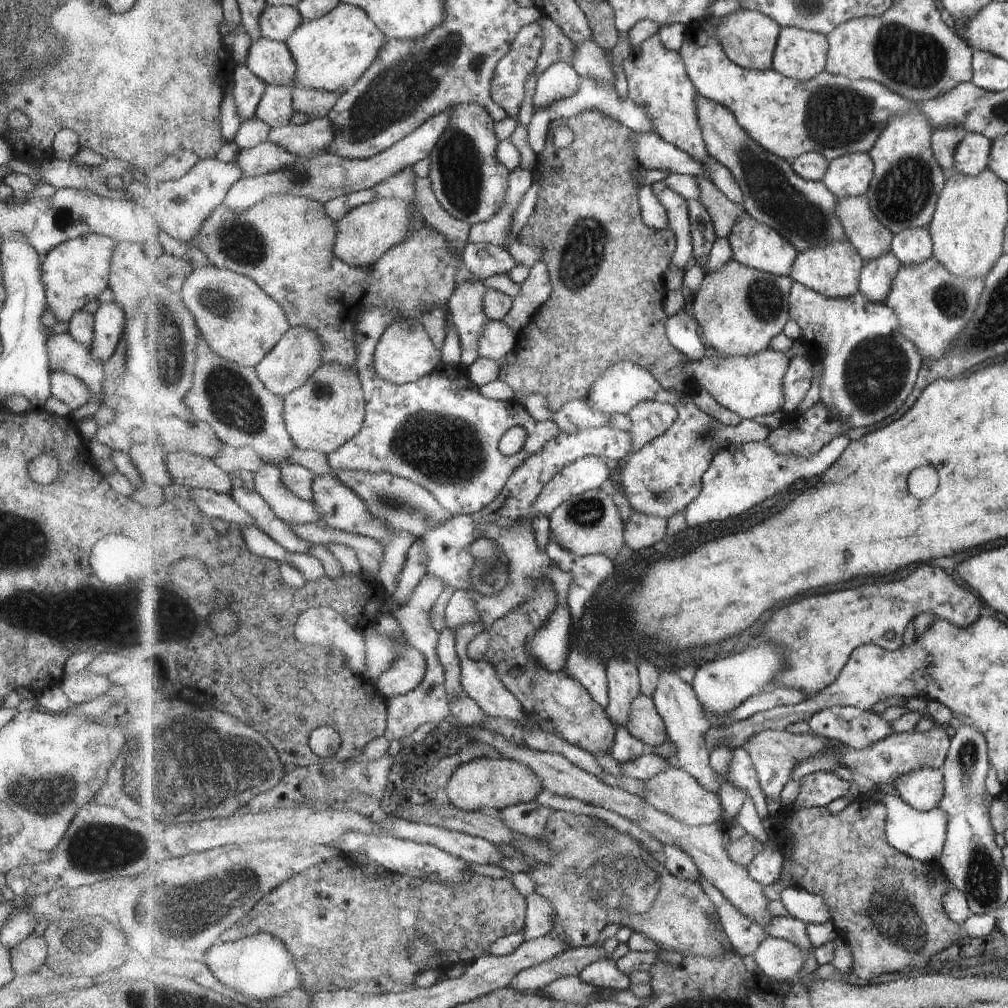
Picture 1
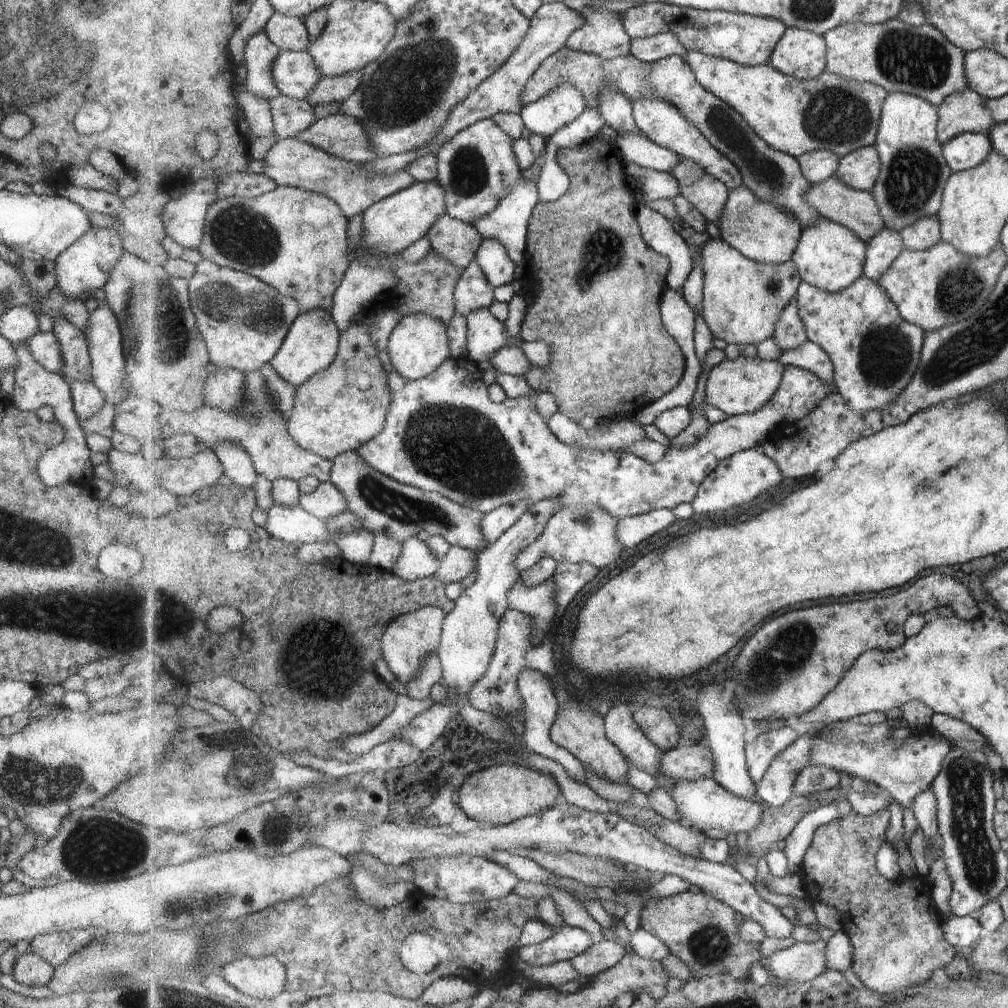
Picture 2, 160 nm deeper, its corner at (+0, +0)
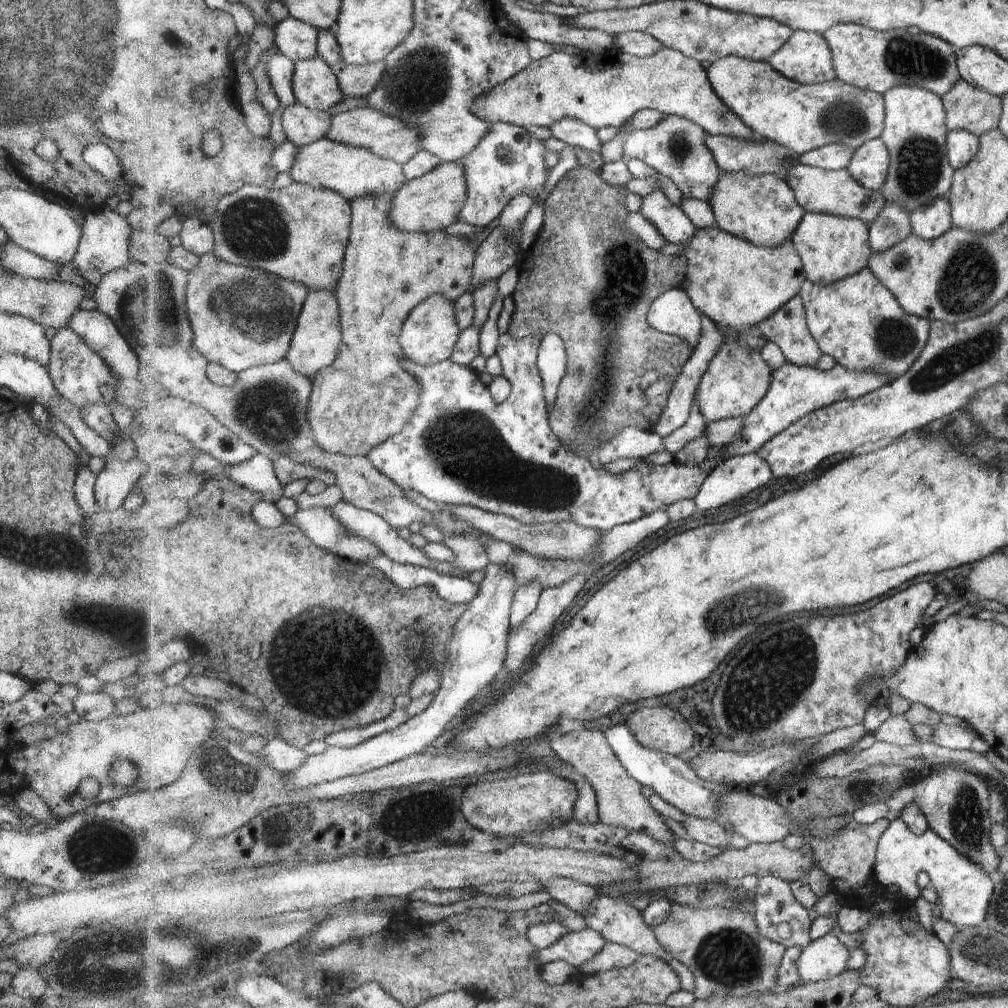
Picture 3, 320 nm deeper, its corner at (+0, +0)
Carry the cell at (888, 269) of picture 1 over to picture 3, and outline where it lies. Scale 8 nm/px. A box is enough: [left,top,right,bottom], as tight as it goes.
[870,202,911,253]

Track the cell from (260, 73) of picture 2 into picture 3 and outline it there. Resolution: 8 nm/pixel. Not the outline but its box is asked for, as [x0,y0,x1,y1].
[267,53,298,108]

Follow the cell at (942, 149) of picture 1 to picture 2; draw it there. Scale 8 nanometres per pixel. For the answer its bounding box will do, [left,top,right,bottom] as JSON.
[936,88,994,146]

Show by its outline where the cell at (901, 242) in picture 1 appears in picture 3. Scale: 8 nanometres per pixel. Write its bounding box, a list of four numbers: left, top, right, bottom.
[910,199,952,240]

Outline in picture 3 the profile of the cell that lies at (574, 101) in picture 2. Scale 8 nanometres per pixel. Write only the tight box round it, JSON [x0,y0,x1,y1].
[550,118,602,152]

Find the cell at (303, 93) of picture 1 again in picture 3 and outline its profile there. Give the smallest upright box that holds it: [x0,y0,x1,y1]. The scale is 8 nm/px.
[337,59,385,98]

